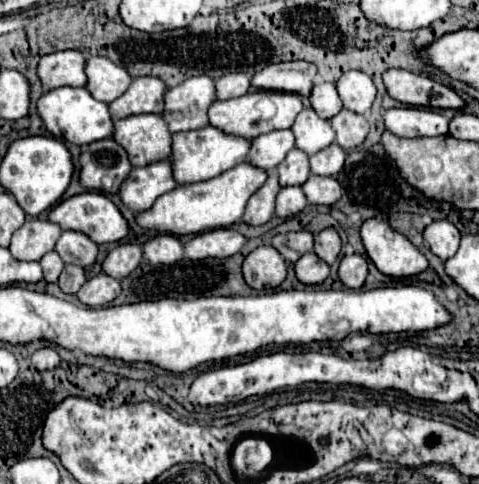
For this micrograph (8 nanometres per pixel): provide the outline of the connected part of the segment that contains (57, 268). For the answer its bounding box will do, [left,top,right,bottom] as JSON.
[40,252,64,282]

